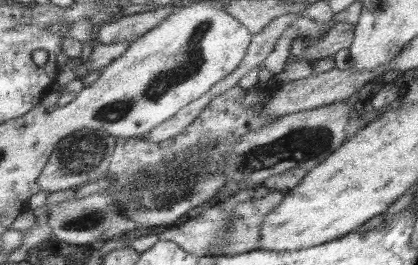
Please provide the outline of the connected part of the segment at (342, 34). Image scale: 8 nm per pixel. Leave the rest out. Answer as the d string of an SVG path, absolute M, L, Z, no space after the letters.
M337 22L330 27L325 37L315 40L315 43L309 44L309 46L307 46L305 38L299 37L292 41L292 49L288 54L289 64L291 64L291 58L315 62L321 58L333 57L339 50L351 48L354 38L355 25L347 22Z

